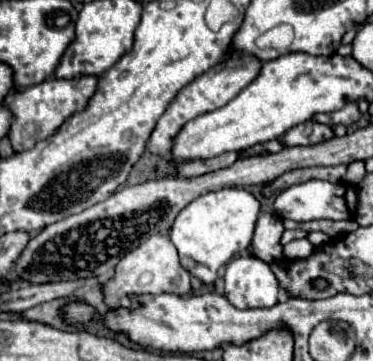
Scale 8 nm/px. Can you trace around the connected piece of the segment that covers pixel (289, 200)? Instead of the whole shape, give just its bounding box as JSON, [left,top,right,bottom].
[274,180,350,222]

